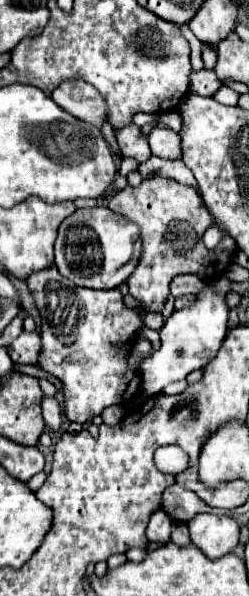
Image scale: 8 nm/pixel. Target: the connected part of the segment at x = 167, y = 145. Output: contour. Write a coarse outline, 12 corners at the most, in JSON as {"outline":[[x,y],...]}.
{"outline":[[173,129],[149,133],[151,153],[181,159],[181,137]]}

